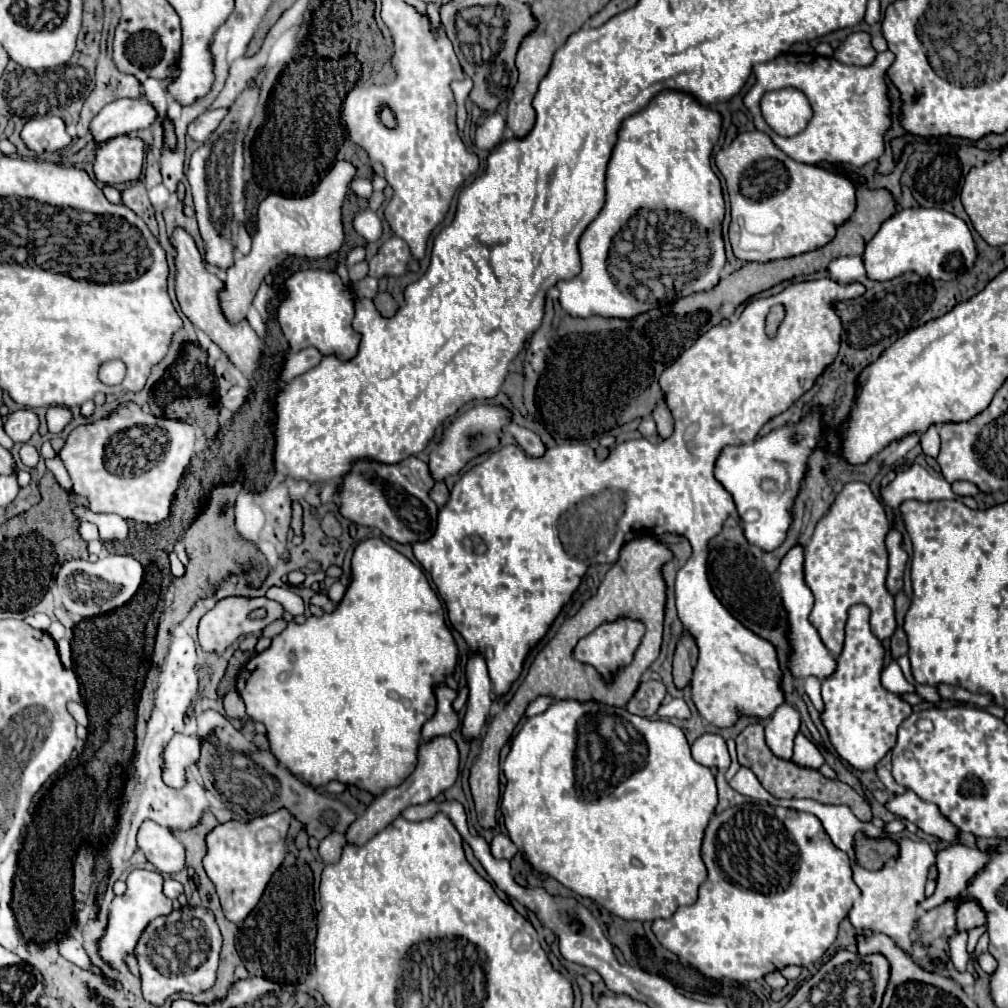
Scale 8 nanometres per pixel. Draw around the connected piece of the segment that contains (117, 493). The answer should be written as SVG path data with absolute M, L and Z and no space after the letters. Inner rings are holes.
M128 402L122 404L118 410L114 410L110 418L96 420L72 430L60 452L60 458L74 482L74 490L80 496L88 498L88 504L94 512L116 512L128 520L156 524L162 522L170 512L178 480L182 478L186 466L194 456L194 446L196 446L196 426L192 424L192 420L188 422L162 420L142 412L142 408L136 406L134 402ZM134 426L156 430L164 434L166 440L158 448L136 448L124 470L112 472L106 466L104 450L114 434L126 432Z

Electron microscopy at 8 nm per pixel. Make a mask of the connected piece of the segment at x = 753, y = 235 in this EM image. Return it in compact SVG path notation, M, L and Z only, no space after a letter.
M760 130L738 134L728 148L716 154L716 166L726 178L732 202L730 244L736 258L746 262L770 262L812 252L828 244L838 226L842 226L856 208L856 186L852 180L826 168L788 158Z

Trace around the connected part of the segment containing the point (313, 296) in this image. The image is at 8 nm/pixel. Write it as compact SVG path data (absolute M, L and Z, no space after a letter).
M300 270L294 272L282 284L284 300L278 306L276 320L290 344L292 352L314 346L322 356L338 356L340 360L352 360L358 354L360 334L352 328L354 318L354 292L344 286L336 272L326 270Z

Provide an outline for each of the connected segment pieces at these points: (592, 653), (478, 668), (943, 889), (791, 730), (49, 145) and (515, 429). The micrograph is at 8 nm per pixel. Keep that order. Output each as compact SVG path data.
M610 622L578 642L576 658L596 666L596 670L604 670L604 674L612 674L616 666L624 666L632 658L642 636L642 622Z
M472 650L466 666L466 676L468 676L470 696L468 696L468 710L462 722L462 734L468 740L472 740L486 726L492 708L492 682L488 678L484 658L480 658L480 654L472 654Z
M950 844L948 848L940 848L936 852L938 866L938 888L934 896L926 898L920 906L924 910L932 910L942 902L956 898L968 884L968 880L980 872L988 860L996 854L996 848L990 846L986 850L970 848L964 844Z
M780 704L776 712L766 720L764 734L766 734L766 744L776 754L778 758L790 760L792 758L792 742L794 736L798 734L800 728L800 712L794 704Z
M42 116L42 118L32 118L20 132L22 142L42 154L42 152L56 152L66 148L72 138L66 132L66 126L62 118L56 116Z
M510 423L505 426L504 430L506 433L512 433L514 440L518 442L518 446L520 446L524 452L528 452L530 456L534 456L534 458L544 456L546 446L542 444L540 436L538 436L538 434L534 434L532 430L528 430L528 428Z

